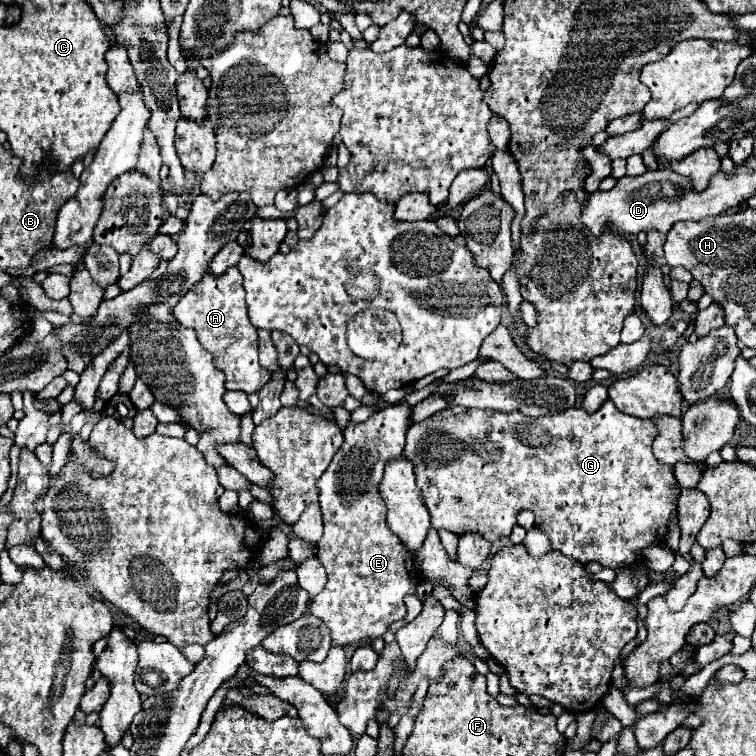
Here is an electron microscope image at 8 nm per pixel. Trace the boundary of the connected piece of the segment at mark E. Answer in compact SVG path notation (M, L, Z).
M387 406L361 424L349 422L343 430L343 446L317 480L325 524L323 538L317 544L317 558L325 566L329 582L325 590L313 598L309 610L325 620L331 630L331 646L369 644L381 638L387 624L407 614L405 596L417 594L419 574L413 568L413 556L387 528L387 508L379 496L385 464L403 452L405 432L411 424L409 414L409 406Z

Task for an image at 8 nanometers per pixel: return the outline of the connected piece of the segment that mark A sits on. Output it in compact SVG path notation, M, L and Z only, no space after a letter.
M237 266L227 268L223 276L205 274L173 308L173 316L179 324L193 328L197 338L205 350L215 356L217 368L223 370L227 376L225 388L227 390L241 390L241 392L259 392L269 380L271 374L259 366L257 362L257 328L249 322L247 304L245 304L245 290L243 290L243 276Z

